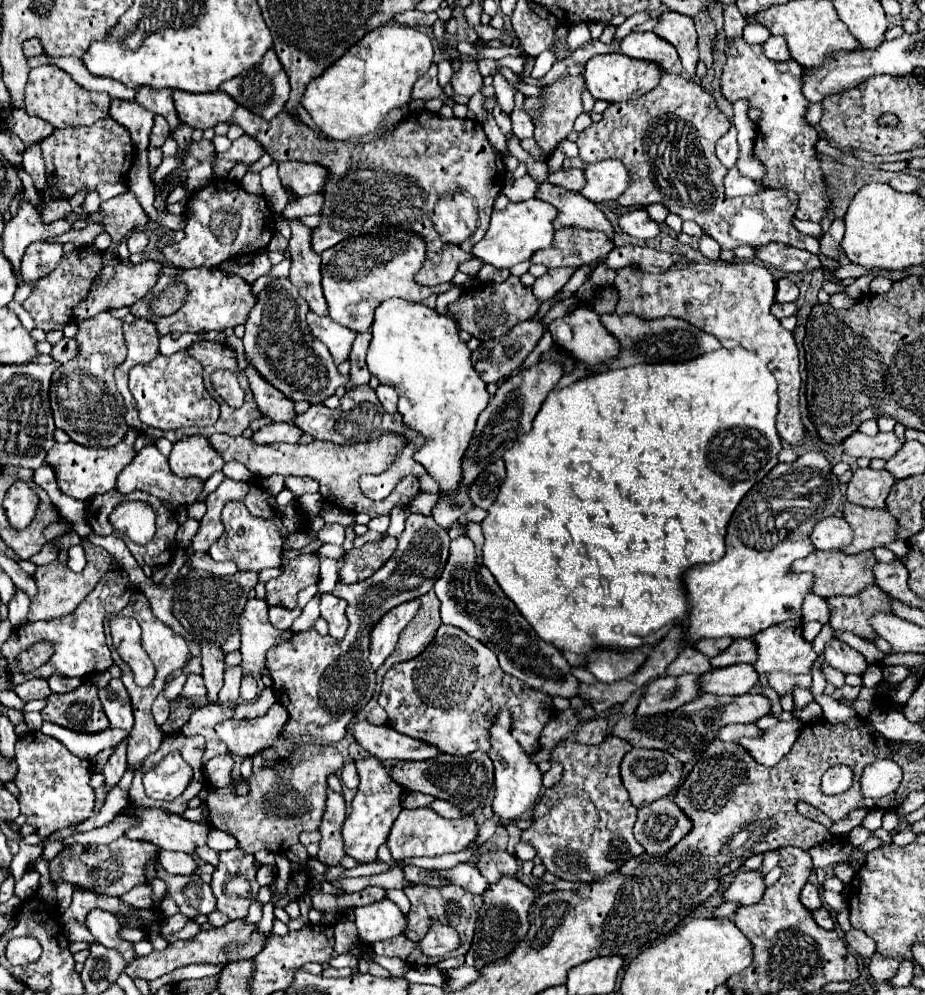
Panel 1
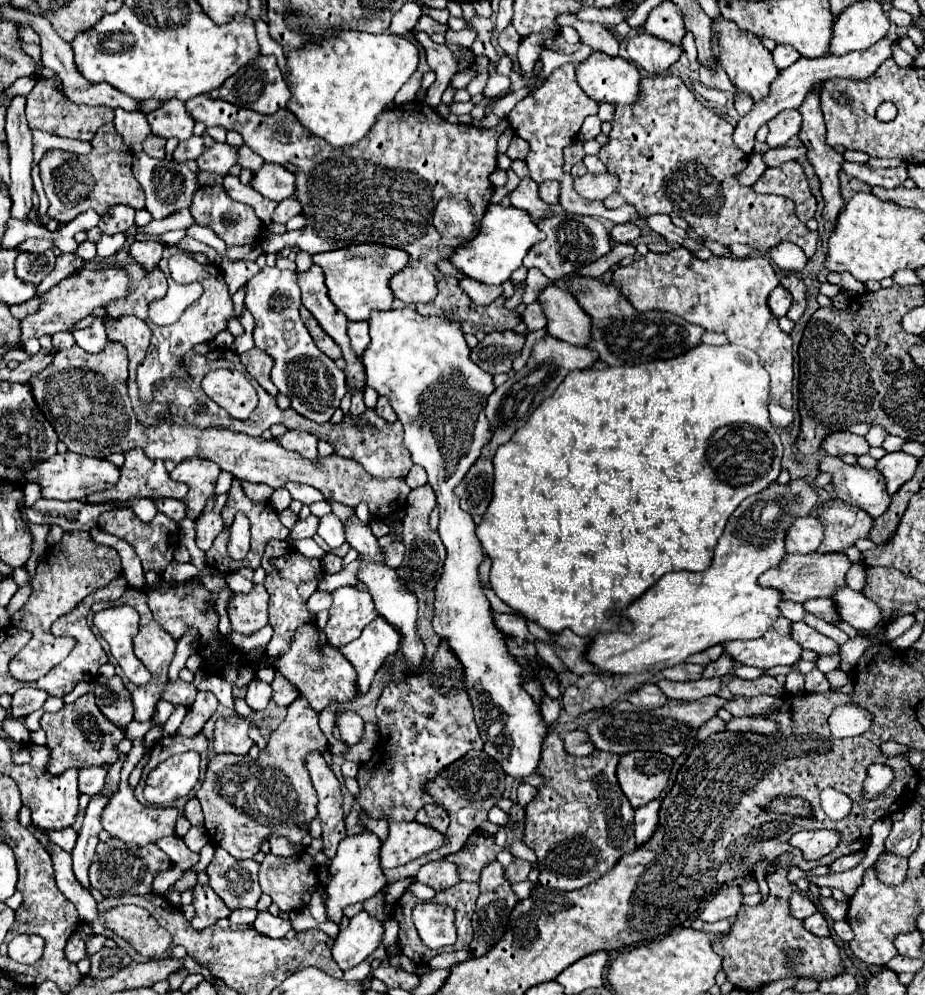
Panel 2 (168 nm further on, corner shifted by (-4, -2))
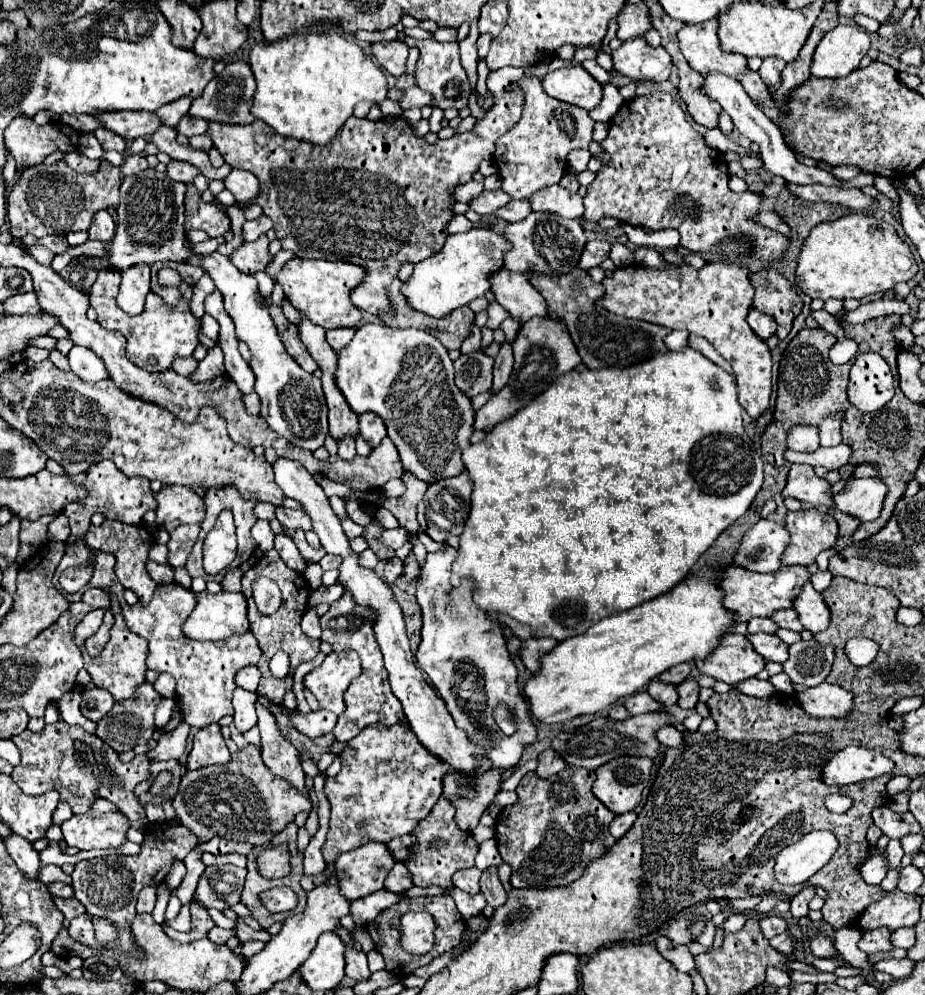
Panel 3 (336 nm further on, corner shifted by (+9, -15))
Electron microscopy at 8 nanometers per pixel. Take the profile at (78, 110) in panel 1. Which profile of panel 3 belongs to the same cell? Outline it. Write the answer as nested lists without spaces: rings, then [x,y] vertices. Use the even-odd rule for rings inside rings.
[[[17,115],[5,129],[5,147],[13,153],[17,167],[39,165],[49,153],[75,151],[77,131],[69,125],[37,125],[27,115]]]

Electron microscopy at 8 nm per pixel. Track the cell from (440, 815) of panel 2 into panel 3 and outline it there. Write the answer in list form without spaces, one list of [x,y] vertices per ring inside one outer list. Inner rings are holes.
[[[409,833],[409,835],[403,835],[399,839],[393,839],[387,843],[395,861],[405,861],[407,857],[411,857],[411,847],[415,847],[415,835]]]

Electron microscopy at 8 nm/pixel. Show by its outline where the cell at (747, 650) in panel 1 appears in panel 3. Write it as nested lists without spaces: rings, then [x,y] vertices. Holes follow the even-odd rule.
[[[693,677],[685,679],[683,683],[679,683],[679,685],[677,685],[679,707],[683,707],[683,709],[691,709],[691,707],[695,707],[697,701],[699,701],[699,691],[701,691],[701,687],[699,687],[697,679],[693,679]]]

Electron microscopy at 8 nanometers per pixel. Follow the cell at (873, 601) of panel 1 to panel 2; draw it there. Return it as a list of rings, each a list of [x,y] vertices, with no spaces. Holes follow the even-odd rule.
[[[812,598],[812,600],[804,602],[802,606],[806,612],[810,612],[826,622],[836,620],[836,606],[832,606],[832,598]]]

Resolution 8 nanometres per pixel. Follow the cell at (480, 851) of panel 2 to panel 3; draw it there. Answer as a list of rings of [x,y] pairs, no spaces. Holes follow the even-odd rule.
[[[441,797],[437,801],[437,805],[433,807],[433,811],[423,821],[419,821],[417,829],[413,831],[417,835],[419,843],[415,845],[415,851],[405,861],[405,865],[411,871],[415,885],[419,885],[419,887],[433,887],[433,885],[453,887],[451,875],[455,875],[455,871],[459,871],[459,869],[469,869],[475,865],[475,855],[479,851],[479,845],[475,843],[471,833],[461,831],[457,827],[457,823],[453,821],[453,815],[455,815],[455,807],[445,797]]]

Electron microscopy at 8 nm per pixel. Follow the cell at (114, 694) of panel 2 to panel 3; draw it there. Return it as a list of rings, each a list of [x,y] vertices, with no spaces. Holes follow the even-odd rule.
[[[85,689],[83,691],[83,699],[81,699],[81,713],[91,719],[91,721],[99,721],[103,715],[107,715],[111,711],[111,707],[115,705],[113,697],[109,691],[105,689]]]

